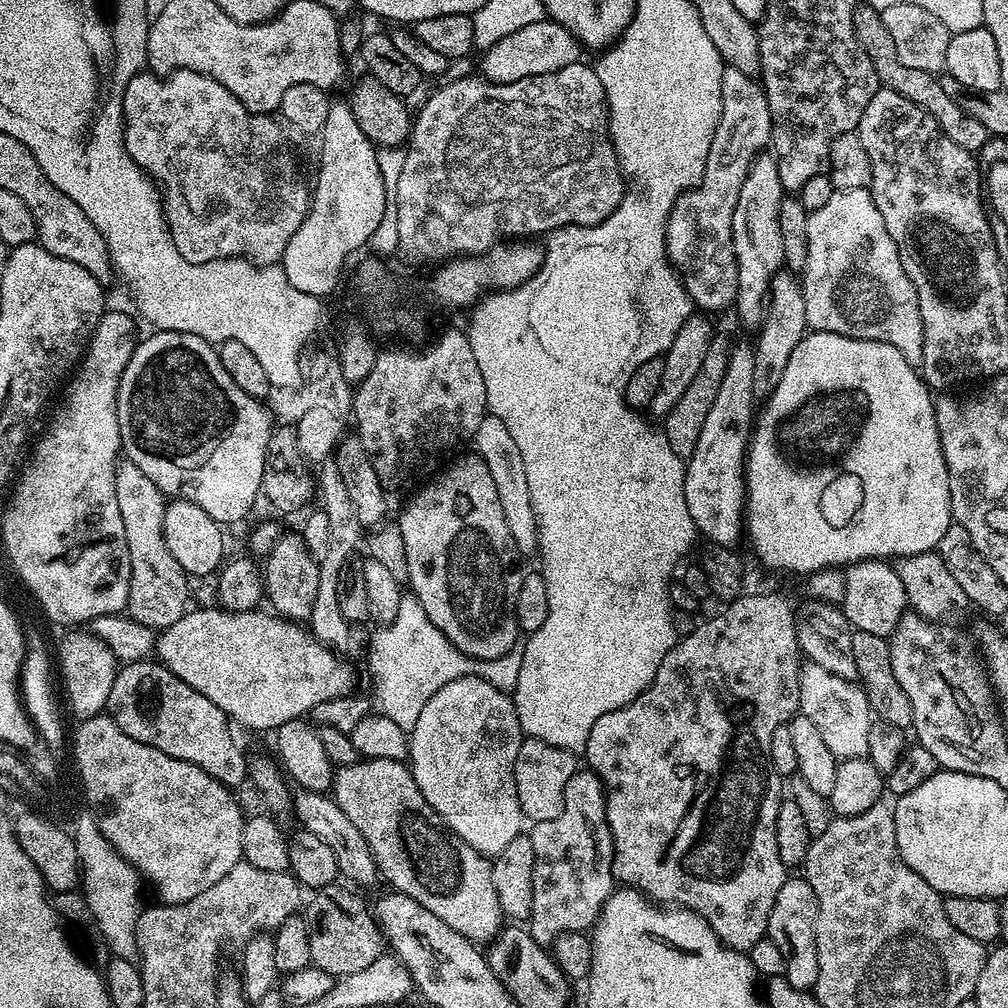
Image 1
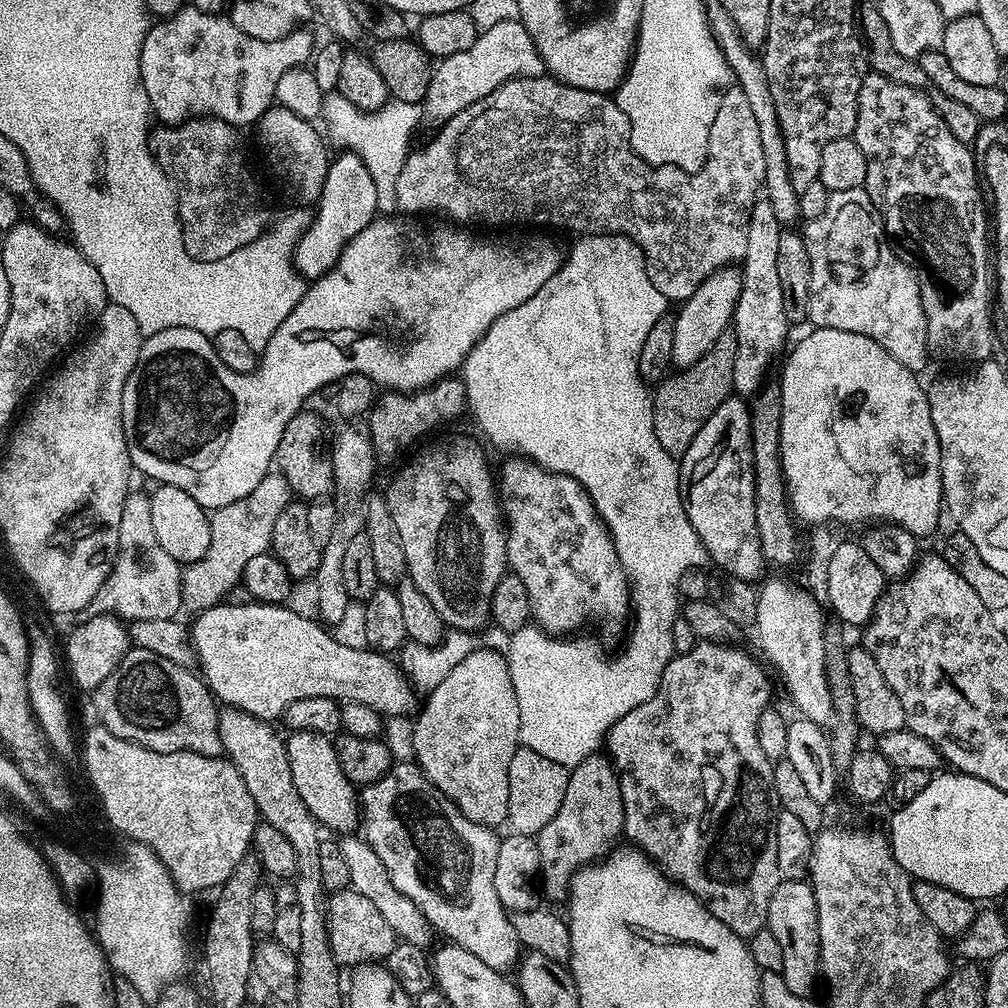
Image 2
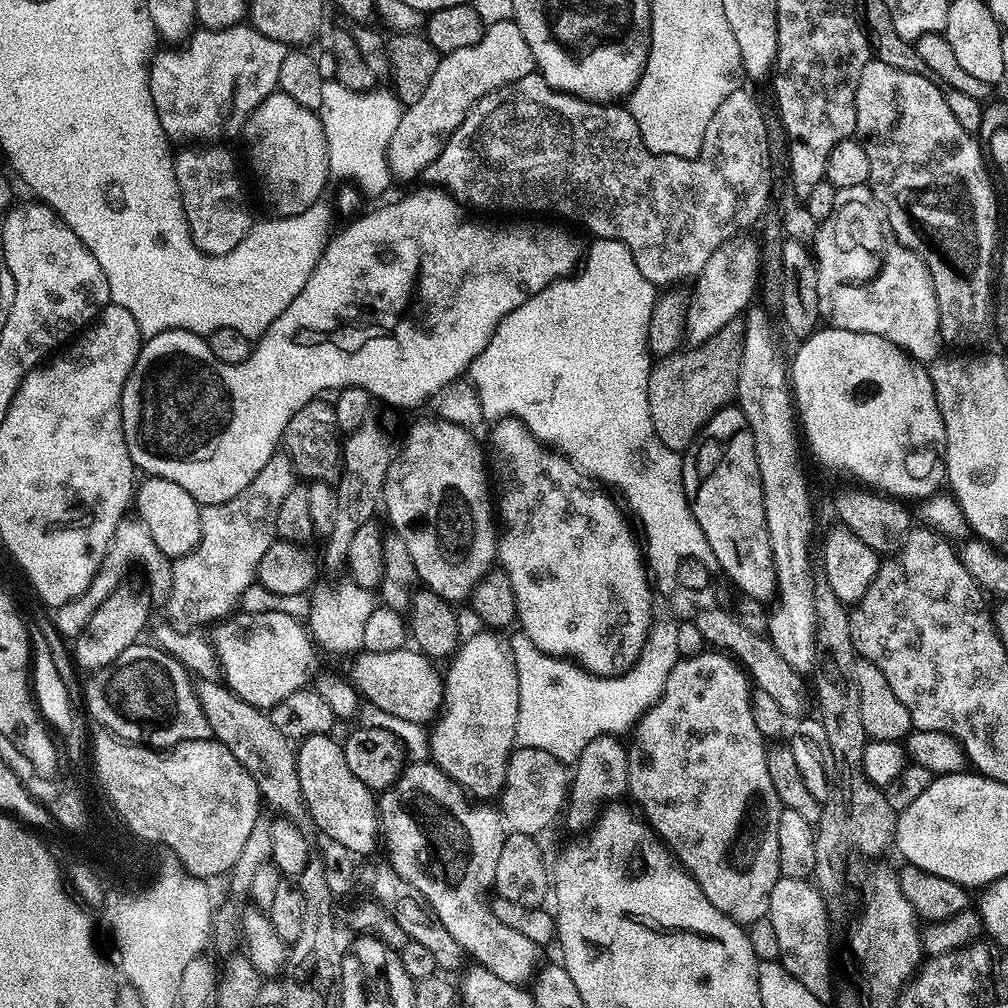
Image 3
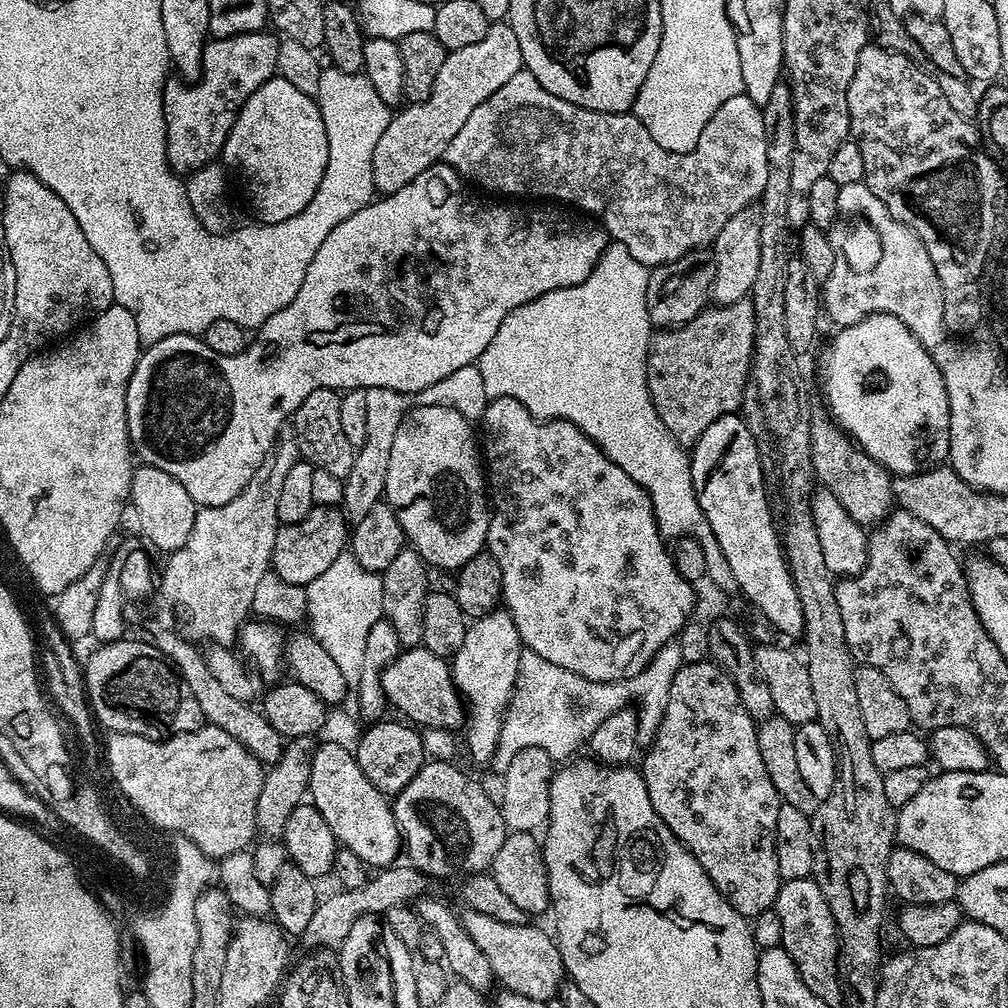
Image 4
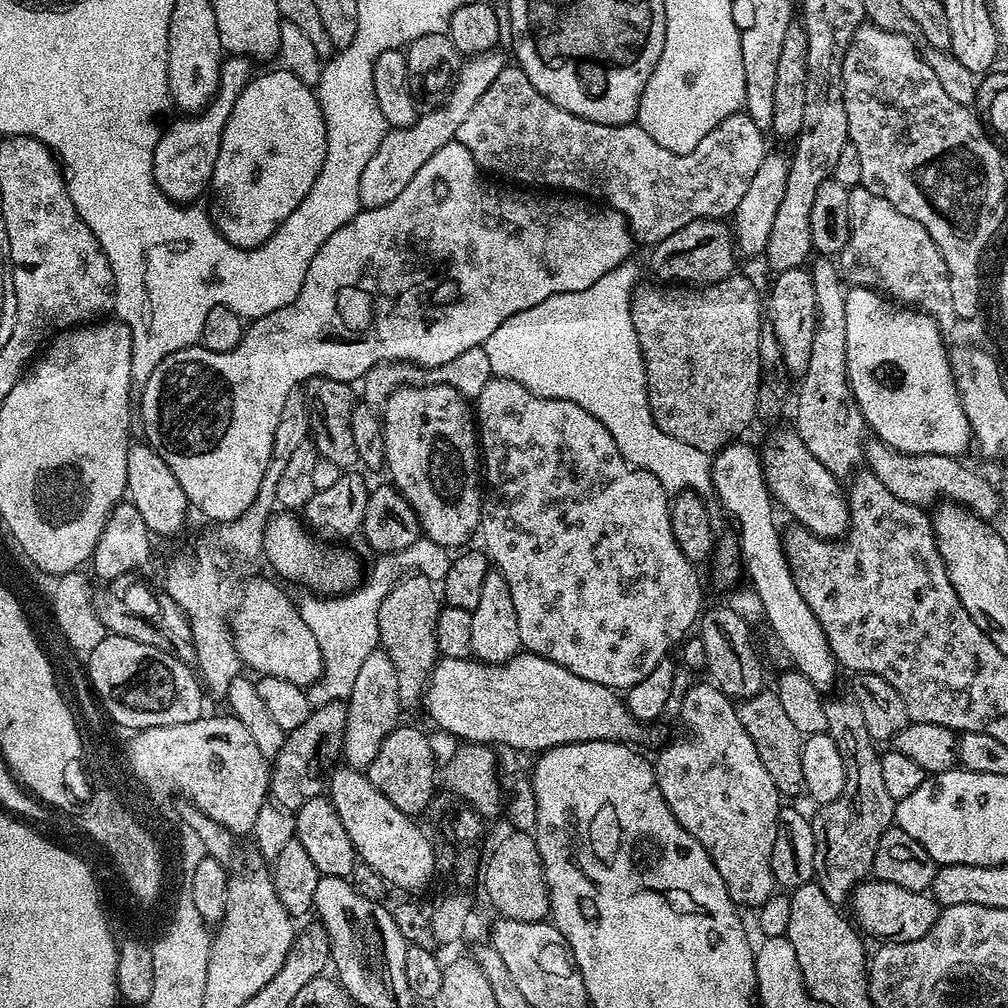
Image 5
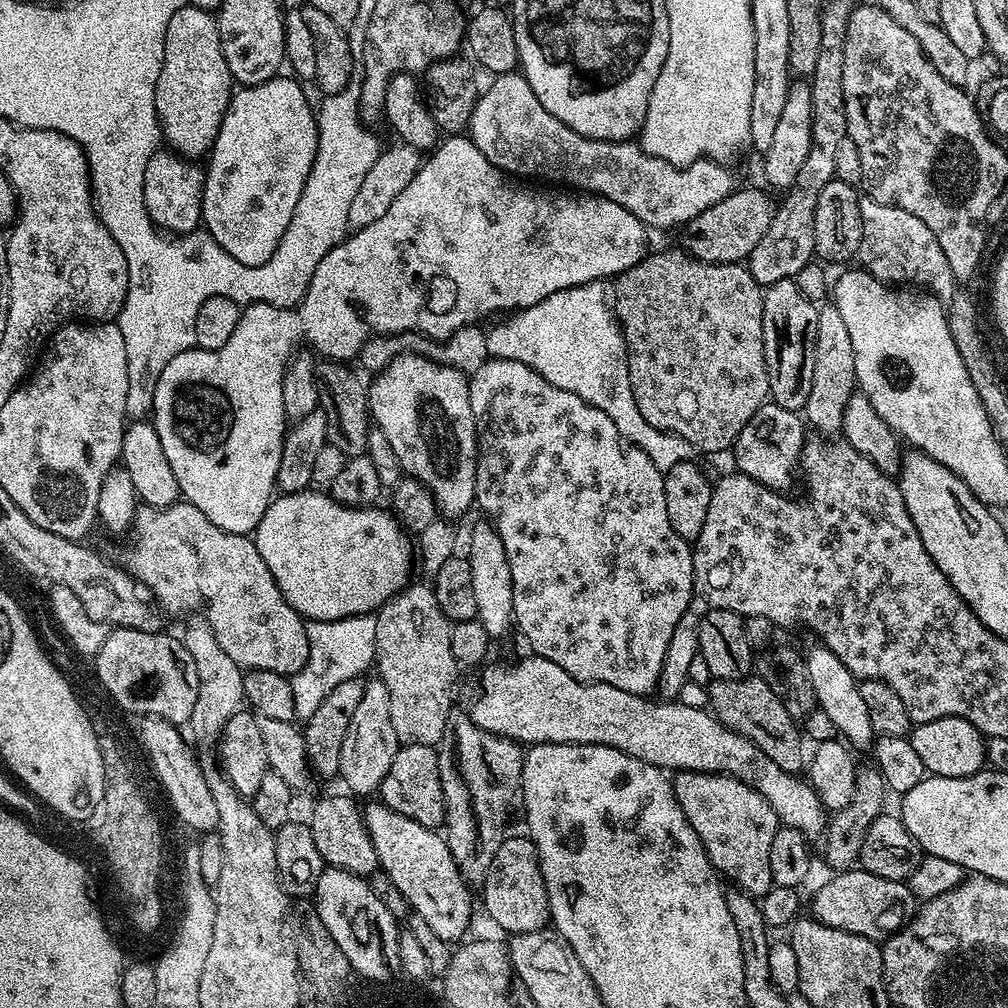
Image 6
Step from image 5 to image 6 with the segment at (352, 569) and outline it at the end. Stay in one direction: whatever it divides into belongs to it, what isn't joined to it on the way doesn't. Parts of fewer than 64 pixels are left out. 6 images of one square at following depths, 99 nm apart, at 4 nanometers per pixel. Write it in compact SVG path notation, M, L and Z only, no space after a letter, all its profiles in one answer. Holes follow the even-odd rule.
M305 490L277 495L266 514L262 514L262 522L258 522L254 533L258 554L262 562L266 562L266 570L276 579L286 602L290 602L292 609L305 621L367 616L408 587L412 560L414 564L413 541L412 544L408 541L409 533L391 511L383 512L376 507L341 504L327 491Z

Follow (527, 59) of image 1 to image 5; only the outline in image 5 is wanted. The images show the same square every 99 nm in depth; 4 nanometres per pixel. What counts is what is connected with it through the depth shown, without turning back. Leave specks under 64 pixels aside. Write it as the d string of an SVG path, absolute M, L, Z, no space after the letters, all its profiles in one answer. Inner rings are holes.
M500 50L485 52L483 56L465 59L460 65L458 79L453 83L446 99L436 106L441 106L441 108L436 108L433 112L426 113L425 116L424 113L417 115L416 121L410 126L389 130L382 138L378 150L374 150L370 162L366 162L366 170L362 170L362 179L358 181L358 198L361 209L381 208L386 206L386 202L394 202L394 198L398 198L398 194L406 190L410 178L414 178L414 174L418 174L422 166L426 166L426 161L435 152L442 150L442 146L455 140L458 126L466 122L466 117L470 114L470 110L474 110L478 98L482 98L482 94L490 90L490 82L494 82L494 78L502 74L505 66L506 60Z

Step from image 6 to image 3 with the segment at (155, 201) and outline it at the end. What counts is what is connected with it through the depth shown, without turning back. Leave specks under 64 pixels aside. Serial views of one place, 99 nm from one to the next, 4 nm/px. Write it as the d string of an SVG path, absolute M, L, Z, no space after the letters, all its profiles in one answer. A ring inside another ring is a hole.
M244 22L230 26L229 28L205 28L200 26L179 46L164 47L168 48L162 49L163 47L161 47L159 51L153 55L149 63L148 85L150 86L150 94L154 98L154 110L158 114L158 122L162 126L164 135L171 138L173 141L184 140L180 142L190 142L195 138L216 138L219 137L216 135L219 134L220 128L228 127L239 129L243 126L248 120L248 115L250 115L271 92L277 91L278 70L282 70L282 61L285 60L286 54L290 50L289 45L283 44L282 42L274 42L274 38L266 38L266 34L262 34L257 28L253 28Z

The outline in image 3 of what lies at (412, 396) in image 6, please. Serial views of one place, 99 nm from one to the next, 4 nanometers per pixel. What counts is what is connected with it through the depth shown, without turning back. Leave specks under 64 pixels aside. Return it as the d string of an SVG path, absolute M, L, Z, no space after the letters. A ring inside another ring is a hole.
M439 418L432 420L420 420L408 432L404 440L404 449L393 455L392 464L388 467L388 473L384 479L384 494L382 497L383 511L388 511L388 520L392 523L391 531L400 536L403 551L406 556L414 562L417 581L425 589L448 601L450 605L456 606L459 600L467 601L475 593L477 584L493 571L498 560L498 520L494 515L494 492L490 487L490 468L486 463L486 452L480 449L480 444L475 440L473 433L460 425L451 424Z

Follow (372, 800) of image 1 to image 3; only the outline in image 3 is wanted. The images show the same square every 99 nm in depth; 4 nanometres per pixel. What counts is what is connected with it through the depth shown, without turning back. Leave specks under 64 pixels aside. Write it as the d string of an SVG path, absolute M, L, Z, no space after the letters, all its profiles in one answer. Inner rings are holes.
M409 763L398 779L379 793L378 832L382 837L382 848L388 851L391 871L397 872L422 894L422 898L426 898L461 950L467 955L469 952L479 967L490 970L490 974L498 974L502 982L524 986L533 979L537 969L538 946L530 942L530 938L518 934L518 930L510 930L510 926L500 922L491 903L487 899L484 901L484 884L480 879L484 872L495 874L498 870L498 857L502 854L502 842L506 835L501 813L495 807L488 807L492 806L481 806L469 799L464 789L459 788L436 764Z

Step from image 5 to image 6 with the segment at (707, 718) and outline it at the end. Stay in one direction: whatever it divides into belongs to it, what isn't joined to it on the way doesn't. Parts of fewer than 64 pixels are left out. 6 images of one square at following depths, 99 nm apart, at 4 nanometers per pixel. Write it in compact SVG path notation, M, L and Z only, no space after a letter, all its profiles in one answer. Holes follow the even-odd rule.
M678 772L672 780L672 789L678 798L678 806L682 806L682 814L690 822L694 834L702 842L710 862L725 881L733 880L735 887L748 893L753 898L767 894L773 887L770 874L770 842L774 842L774 834L778 821L770 802L762 798L757 788L744 783L734 776L719 772Z

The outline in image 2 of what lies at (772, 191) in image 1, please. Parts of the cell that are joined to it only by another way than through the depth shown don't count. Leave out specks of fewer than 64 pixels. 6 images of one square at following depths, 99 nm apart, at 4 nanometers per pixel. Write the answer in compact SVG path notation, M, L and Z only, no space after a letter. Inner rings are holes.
M767 198L757 199L756 205L752 207L746 234L746 254L742 261L740 278L742 290L738 294L730 325L731 332L736 335L732 386L737 393L744 396L760 391L769 375L767 372L772 359L779 354L780 347L788 336L790 321L784 309L782 278L778 270L781 231L782 225L778 214L774 214L772 201Z

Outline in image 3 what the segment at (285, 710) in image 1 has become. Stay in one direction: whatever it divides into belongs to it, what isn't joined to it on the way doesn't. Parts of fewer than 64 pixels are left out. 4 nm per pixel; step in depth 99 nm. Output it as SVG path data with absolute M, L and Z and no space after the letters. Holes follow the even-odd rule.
M239 612L211 629L212 649L220 663L223 683L230 691L250 706L270 710L282 698L309 687L318 648L307 627L288 612ZM405 646L389 652L361 650L351 657L352 669L346 674L353 688L380 712L405 720L408 724L435 721L444 700L444 681L432 670L431 661L423 652ZM428 720L428 721L427 721Z

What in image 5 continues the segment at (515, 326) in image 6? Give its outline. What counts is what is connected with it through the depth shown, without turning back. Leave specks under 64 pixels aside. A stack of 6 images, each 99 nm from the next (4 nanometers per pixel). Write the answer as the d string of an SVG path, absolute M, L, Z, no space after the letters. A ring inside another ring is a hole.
M632 262L619 264L586 290L554 294L546 298L546 302L530 306L530 310L506 318L483 345L493 377L518 382L526 386L528 392L547 400L569 400L582 406L582 410L594 414L594 418L610 430L622 458L633 468L640 468L640 460L652 464L652 444L660 444L660 435L664 432L652 417L644 359L632 321L632 293L637 287Z

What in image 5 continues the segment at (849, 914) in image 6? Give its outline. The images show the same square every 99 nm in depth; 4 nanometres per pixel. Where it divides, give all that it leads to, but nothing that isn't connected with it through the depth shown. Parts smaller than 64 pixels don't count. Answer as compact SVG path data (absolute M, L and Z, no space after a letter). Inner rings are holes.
M875 878L865 880L853 890L851 904L850 916L858 925L859 931L864 934L869 932L876 942L889 944L915 942L918 938L930 934L934 922L938 922L942 907L928 892L906 890L894 882Z

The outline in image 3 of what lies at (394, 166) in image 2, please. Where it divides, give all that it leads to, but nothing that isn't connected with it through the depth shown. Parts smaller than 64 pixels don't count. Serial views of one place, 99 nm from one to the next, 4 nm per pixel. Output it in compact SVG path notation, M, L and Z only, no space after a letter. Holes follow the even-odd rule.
M328 78L322 86L322 106L318 110L329 148L331 175L336 178L353 176L357 180L355 183L372 196L382 195L394 184L388 165L388 147L404 114L400 99L395 94L388 90L380 91L355 92L342 86L336 79Z

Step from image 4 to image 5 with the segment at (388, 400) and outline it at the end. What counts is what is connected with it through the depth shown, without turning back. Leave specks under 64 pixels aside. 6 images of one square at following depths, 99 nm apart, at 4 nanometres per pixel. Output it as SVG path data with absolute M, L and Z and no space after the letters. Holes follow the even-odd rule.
M483 345L471 347L465 354L459 355L451 362L446 362L440 367L423 368L420 365L412 365L405 360L394 360L390 364L379 364L370 369L360 381L360 396L363 403L371 408L383 409L384 403L390 398L390 394L396 392L397 387L424 388L426 385L446 385L458 390L465 399L474 400L480 396L486 386L486 382L492 379L490 370L490 358L486 356Z

